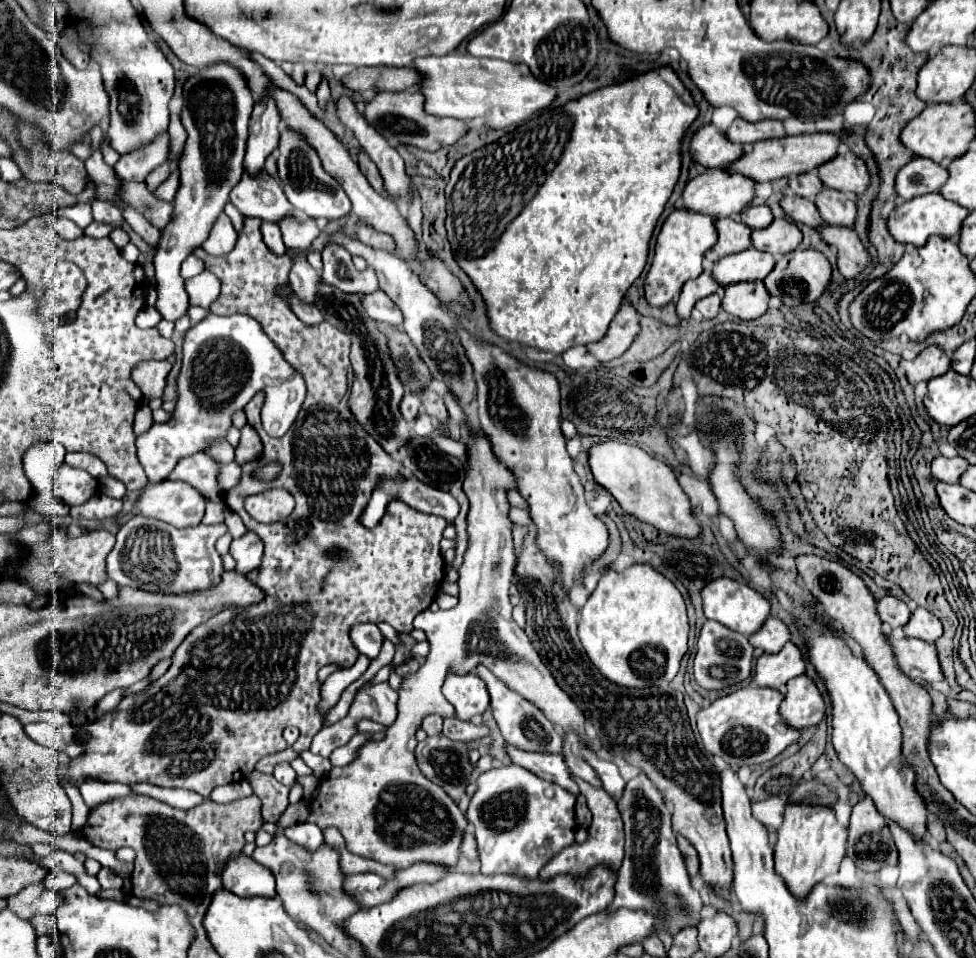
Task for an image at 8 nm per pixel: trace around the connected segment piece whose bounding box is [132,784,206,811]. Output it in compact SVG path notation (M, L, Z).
M138 784L138 786L132 786L138 794L146 794L146 796L152 796L156 800L162 800L174 808L189 810L202 804L206 798L200 798L200 794L196 792L188 792L188 790L162 790L158 786L148 786L148 784Z

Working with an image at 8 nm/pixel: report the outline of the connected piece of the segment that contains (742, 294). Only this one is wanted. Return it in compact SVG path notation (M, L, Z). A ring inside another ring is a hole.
M762 280L736 282L724 288L722 308L740 320L756 320L766 314L768 302L770 294Z

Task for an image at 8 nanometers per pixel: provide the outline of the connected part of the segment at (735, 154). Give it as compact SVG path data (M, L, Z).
M714 124L700 128L690 142L690 150L696 162L700 162L706 168L730 166L732 162L736 162L736 158L742 158L746 148L748 146L744 144L730 142L726 132L716 128Z

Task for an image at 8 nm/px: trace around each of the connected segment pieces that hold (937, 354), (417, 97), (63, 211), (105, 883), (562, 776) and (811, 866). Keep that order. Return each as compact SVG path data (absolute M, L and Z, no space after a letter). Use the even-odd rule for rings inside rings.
M926 346L914 360L902 360L900 366L906 372L910 384L928 382L934 376L942 376L950 368L950 356L940 346Z
M420 90L380 92L366 104L364 116L384 138L396 138L400 144L410 144L410 146L416 146L416 148L428 150L428 152L436 152L444 146L452 146L468 134L468 126L464 120L440 118L440 116L428 114L424 110L424 94Z
M76 204L70 208L56 208L54 210L56 216L64 216L70 218L72 222L76 222L80 228L86 228L92 222L91 204Z
M102 868L96 878L98 878L98 882L100 882L100 886L102 886L104 890L108 890L108 888L122 888L122 878L116 876L116 874L114 874L112 870L108 870L108 868Z
M508 744L508 754L510 754L514 764L530 770L538 778L542 778L546 782L556 782L558 786L562 786L564 790L572 792L574 796L580 794L578 784L572 780L570 770L566 766L562 754L534 754L534 752L516 750L510 744Z
M804 804L786 806L784 824L778 830L778 842L774 850L774 870L798 900L804 900L818 882L836 874L844 856L846 828L836 822L834 810Z

